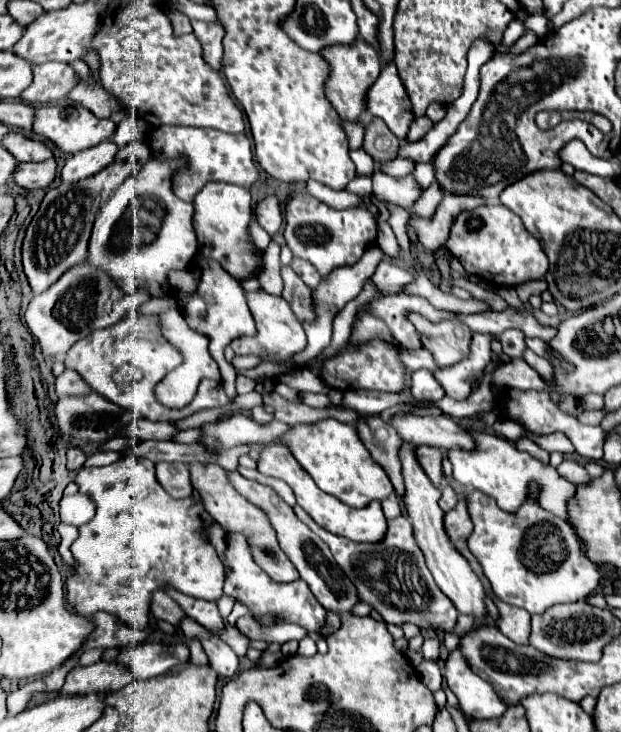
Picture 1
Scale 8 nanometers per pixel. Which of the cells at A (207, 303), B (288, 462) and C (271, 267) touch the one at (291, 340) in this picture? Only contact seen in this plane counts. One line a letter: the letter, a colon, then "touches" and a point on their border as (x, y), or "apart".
A: touches (253, 320)
B: apart
C: touches (270, 293)

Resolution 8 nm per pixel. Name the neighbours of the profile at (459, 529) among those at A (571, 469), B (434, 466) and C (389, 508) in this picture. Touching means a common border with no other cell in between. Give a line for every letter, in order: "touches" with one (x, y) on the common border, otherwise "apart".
A: apart
B: apart
C: apart

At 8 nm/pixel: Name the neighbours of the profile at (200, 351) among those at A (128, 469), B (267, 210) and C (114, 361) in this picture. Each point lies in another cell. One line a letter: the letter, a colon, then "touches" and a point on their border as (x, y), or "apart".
A: apart
B: apart
C: touches (174, 370)

